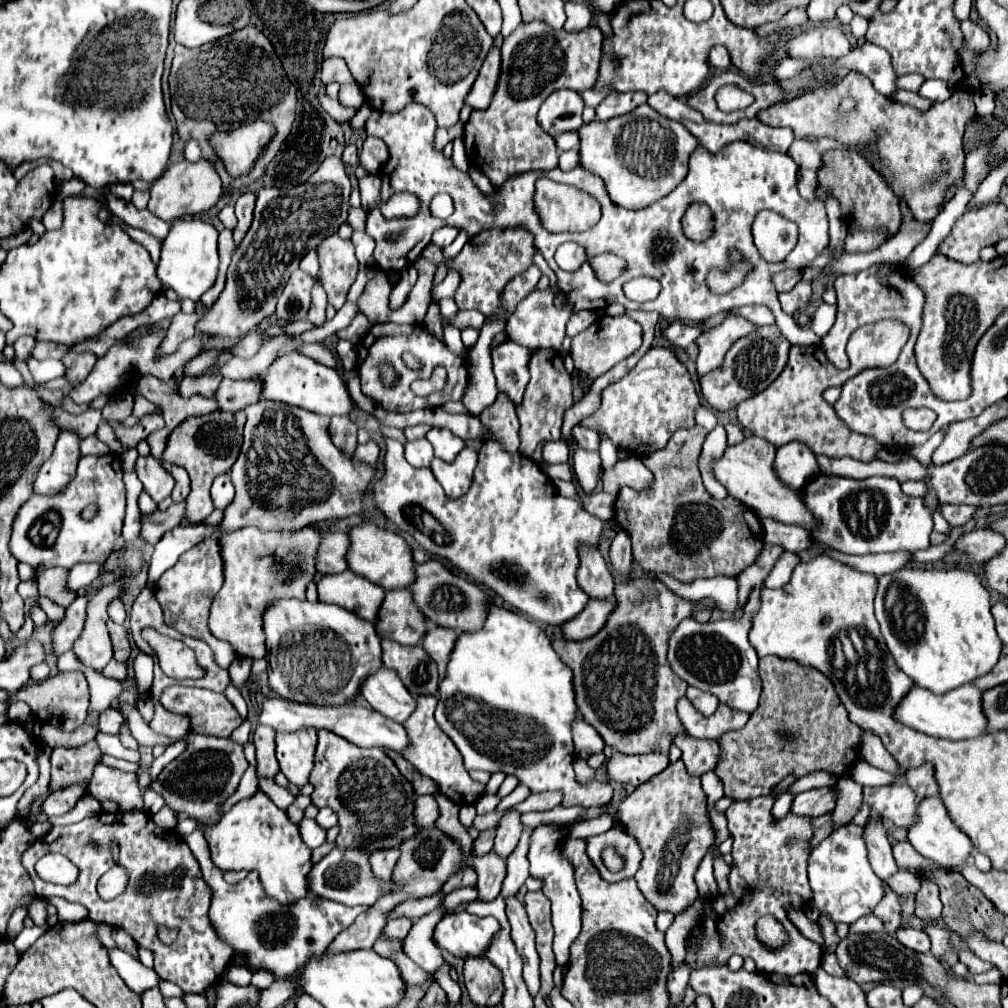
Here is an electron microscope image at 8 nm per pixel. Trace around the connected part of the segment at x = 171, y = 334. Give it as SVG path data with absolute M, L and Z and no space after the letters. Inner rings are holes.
M202 305L202 307L204 307L202 313L192 313L188 317L174 317L172 319L172 325L166 335L166 345L162 345L162 349L166 349L166 353L170 353L170 349L178 349L180 341L184 341L186 337L196 335L196 329L194 329L196 321L200 321L210 311L208 305Z

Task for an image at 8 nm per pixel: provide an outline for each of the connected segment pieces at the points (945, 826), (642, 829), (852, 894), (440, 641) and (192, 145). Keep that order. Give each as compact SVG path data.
M936 795L936 797L926 797L918 803L918 809L916 809L916 817L914 817L914 823L910 825L908 829L908 841L912 843L912 847L922 855L922 857L928 857L928 859L934 859L936 863L944 865L946 869L950 871L960 871L972 851L974 851L974 845L972 841L966 837L966 833L962 833L948 817L948 811L942 803L942 799Z
M682 761L670 763L662 773L638 785L626 801L618 805L618 811L622 827L626 827L626 833L638 841L644 855L640 869L636 871L642 895L658 911L670 911L674 915L684 911L698 895L694 875L714 843L700 779L690 775Z
M850 823L832 831L808 857L808 879L814 893L814 903L820 911L828 913L834 923L842 921L852 925L860 917L874 911L884 895L884 883L874 875L862 841L862 827Z
M430 625L426 635L422 637L420 645L424 647L424 651L432 657L432 661L438 665L440 675L444 675L446 669L446 661L450 657L450 649L454 647L456 641L456 631L448 629L448 627L436 627Z
M191 139L186 142L184 147L184 156L187 160L198 161L201 158L201 149L199 143Z

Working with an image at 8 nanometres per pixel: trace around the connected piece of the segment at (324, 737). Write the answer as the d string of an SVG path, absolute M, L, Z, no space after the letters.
M318 731L314 769L310 781L314 787L312 803L330 807L338 815L340 849L398 849L404 841L416 837L420 827L414 821L414 789L400 775L394 761L382 749L360 749L330 731Z

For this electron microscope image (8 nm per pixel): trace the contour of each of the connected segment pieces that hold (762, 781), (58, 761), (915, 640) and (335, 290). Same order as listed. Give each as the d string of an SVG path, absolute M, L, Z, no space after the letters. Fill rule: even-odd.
M764 657L764 659L760 659L760 679L762 679L762 697L760 697L758 709L750 715L749 721L744 726L744 729L740 729L740 731L728 731L728 733L724 733L724 735L720 737L722 761L720 761L718 767L716 767L716 775L718 775L718 777L722 779L722 783L724 783L724 793L726 793L726 797L732 797L732 799L738 799L738 801L740 801L740 799L754 799L754 797L760 797L760 795L770 795L772 787L778 785L786 775L802 777L802 775L806 775L806 773L810 773L810 771L816 771L816 769L828 771L828 773L832 773L832 775L844 773L846 769L852 771L854 761L856 761L856 757L858 757L858 745L860 745L860 733L862 733L862 731L860 731L858 725L854 725L854 723L848 719L848 713L846 713L844 705L838 701L838 695L832 693L830 679L824 677L822 673L818 673L816 669L802 669L802 667L794 665L794 661L784 661L784 659L778 659L778 657ZM788 733L792 733L792 735L790 735L790 741L780 741L780 739L784 739L784 737L780 737L780 735L788 735Z
M96 739L80 747L56 747L52 751L52 779L50 793L66 789L70 785L84 785L88 791L92 771L100 763L102 751Z
M902 569L880 575L874 597L874 611L882 629L882 637L886 639L896 665L916 685L932 693L946 693L964 683L972 683L976 677L988 673L1000 657L1002 641L994 629L990 593L980 583L978 575L970 569Z
M338 235L326 237L318 247L320 255L320 281L328 293L328 303L340 309L346 301L346 293L358 275L358 261L350 241Z

